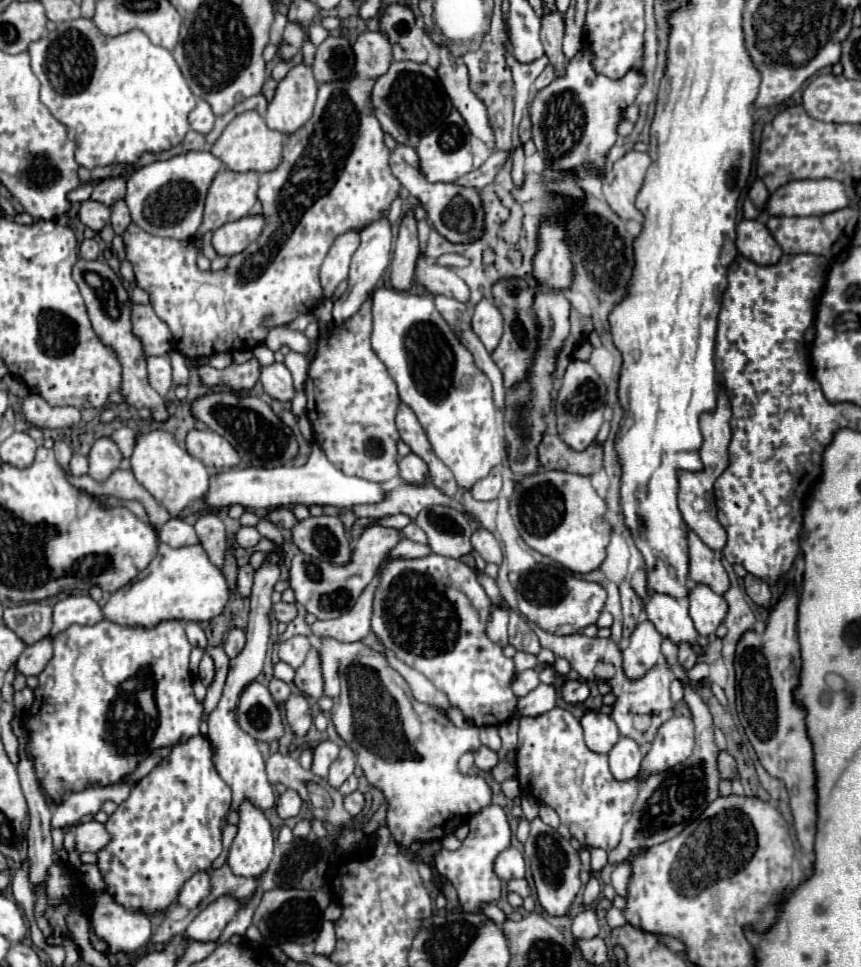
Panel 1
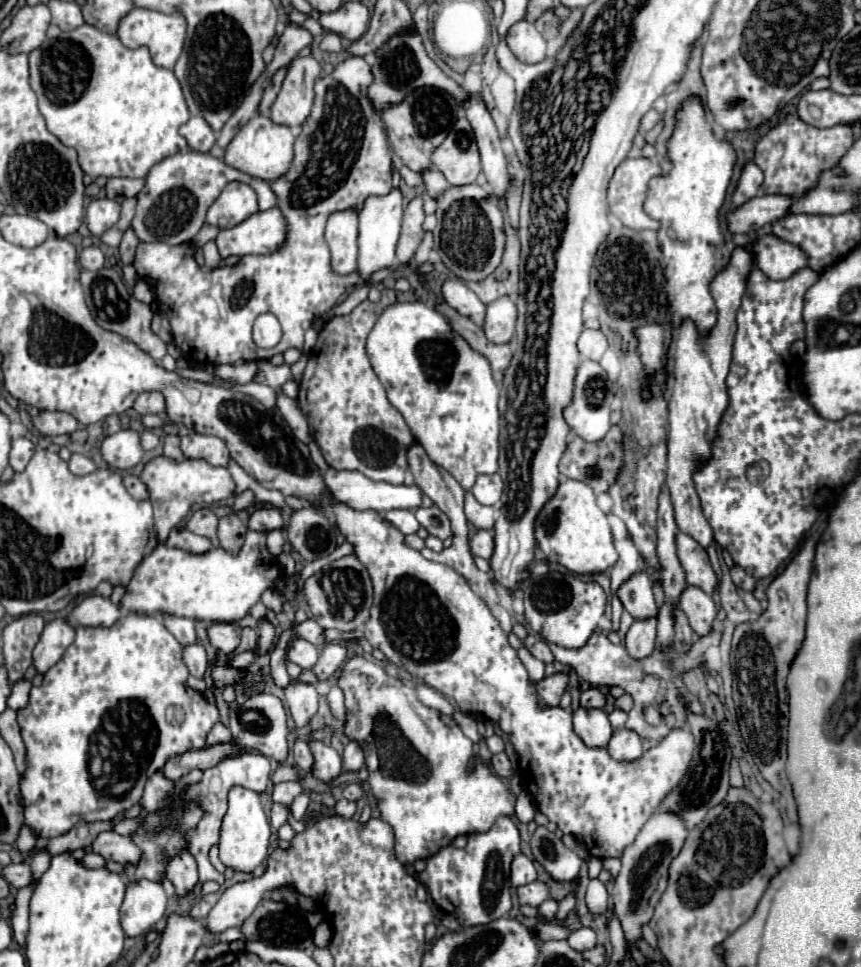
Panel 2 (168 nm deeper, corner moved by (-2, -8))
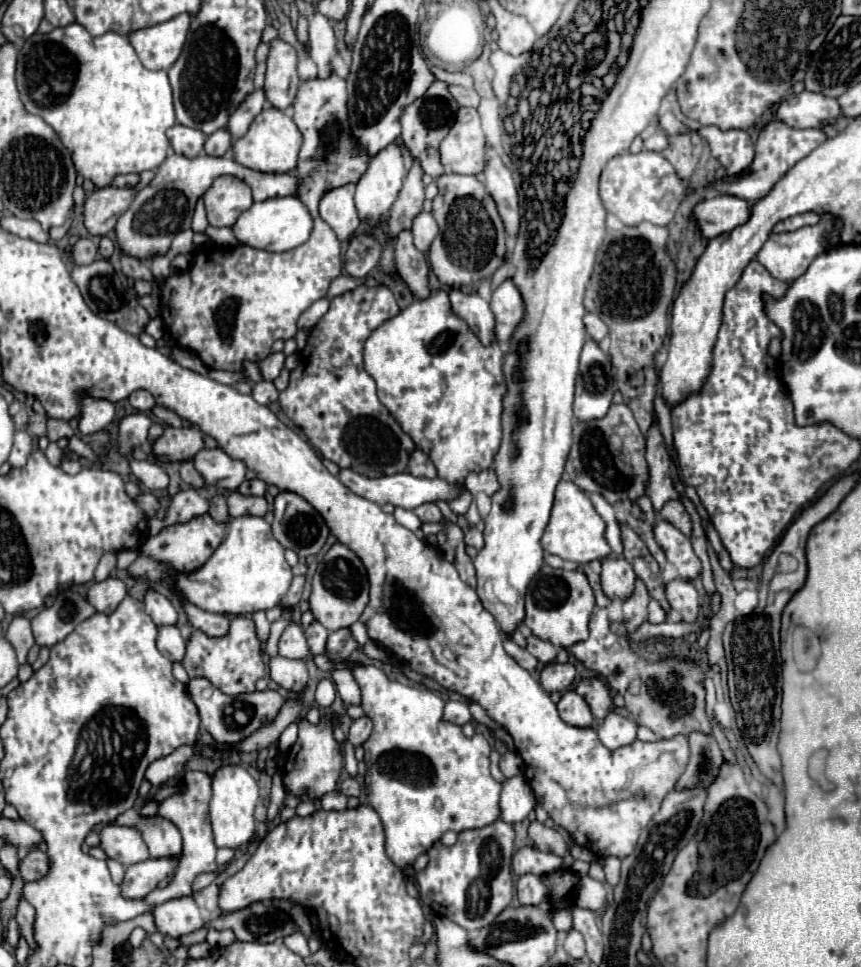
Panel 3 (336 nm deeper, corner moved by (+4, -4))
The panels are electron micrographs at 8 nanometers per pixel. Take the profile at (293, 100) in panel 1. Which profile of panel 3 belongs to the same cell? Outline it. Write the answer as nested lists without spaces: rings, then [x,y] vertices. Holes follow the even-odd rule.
[[[275,38],[269,42],[265,88],[263,88],[265,96],[275,108],[285,110],[287,106],[293,104],[297,88],[299,88],[297,52],[287,42]]]

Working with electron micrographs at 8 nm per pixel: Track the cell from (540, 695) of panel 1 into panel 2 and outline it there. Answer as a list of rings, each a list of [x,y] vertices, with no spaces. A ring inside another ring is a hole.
[[[563,672],[553,674],[543,678],[535,688],[537,688],[537,698],[539,698],[539,706],[559,706],[561,694],[567,686],[567,676]]]

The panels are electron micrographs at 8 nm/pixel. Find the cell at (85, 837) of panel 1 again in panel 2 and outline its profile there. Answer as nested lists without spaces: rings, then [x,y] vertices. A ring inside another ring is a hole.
[[[113,830],[97,834],[91,848],[95,854],[103,856],[105,860],[113,860],[119,864],[137,862],[141,858],[141,850],[133,844],[133,840],[129,836],[121,836]]]

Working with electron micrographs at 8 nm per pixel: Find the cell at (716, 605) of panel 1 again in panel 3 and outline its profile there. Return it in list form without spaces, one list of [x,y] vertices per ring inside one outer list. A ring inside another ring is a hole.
[[[671,580],[665,584],[665,594],[671,608],[677,610],[685,622],[695,622],[701,604],[699,604],[699,594],[691,582]]]

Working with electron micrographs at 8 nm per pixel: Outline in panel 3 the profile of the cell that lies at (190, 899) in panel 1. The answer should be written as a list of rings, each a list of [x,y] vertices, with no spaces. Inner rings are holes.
[[[131,808],[121,814],[113,824],[131,826],[141,832],[151,858],[167,858],[167,856],[181,856],[181,832],[173,822],[161,816],[145,816],[141,810]]]

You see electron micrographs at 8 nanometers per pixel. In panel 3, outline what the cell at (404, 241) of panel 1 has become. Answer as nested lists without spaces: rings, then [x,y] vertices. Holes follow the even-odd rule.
[[[413,160],[413,166],[403,182],[403,188],[397,196],[397,202],[393,204],[393,210],[389,212],[389,230],[391,236],[395,238],[401,230],[411,228],[413,218],[423,210],[423,200],[425,200],[425,192],[423,192],[423,170],[419,166],[417,160]]]

